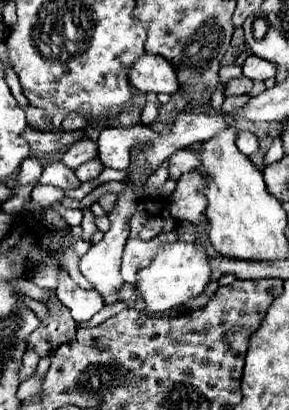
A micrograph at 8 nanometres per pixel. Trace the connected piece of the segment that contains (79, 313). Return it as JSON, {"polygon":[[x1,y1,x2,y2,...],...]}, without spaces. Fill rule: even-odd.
{"polygon":[[61,271,61,277,59,277,57,297,71,311,71,317,77,323,91,319,97,311,103,309,103,299,99,297,99,293,95,289,91,291,81,289,65,271]]}

